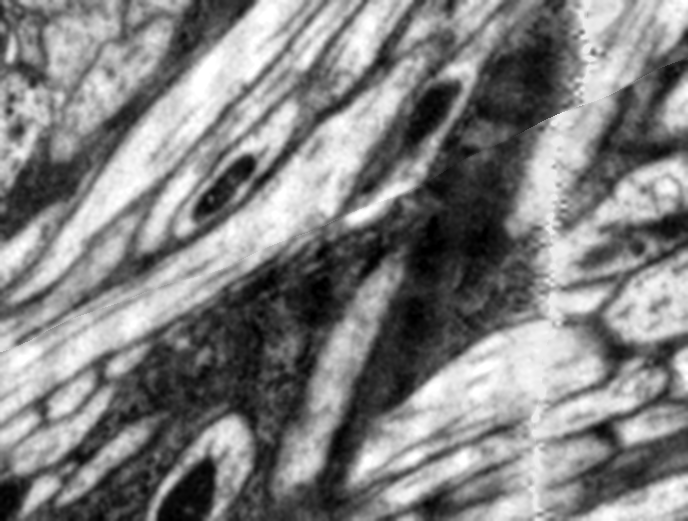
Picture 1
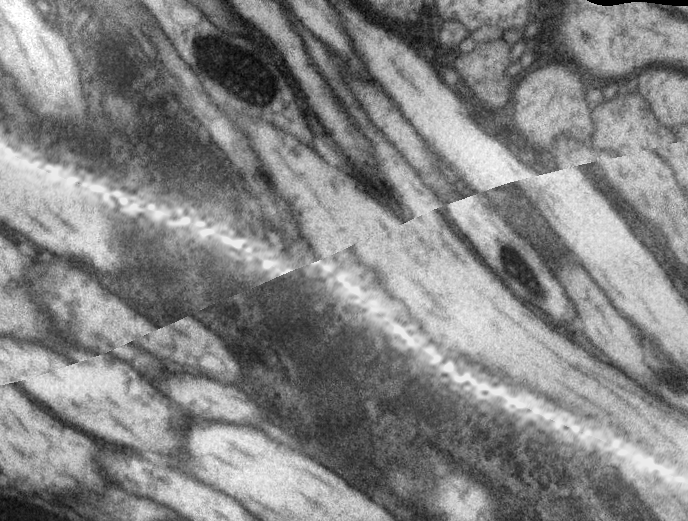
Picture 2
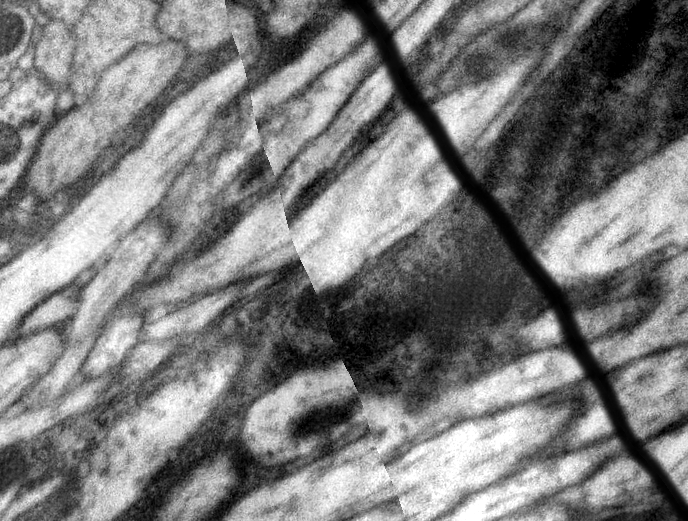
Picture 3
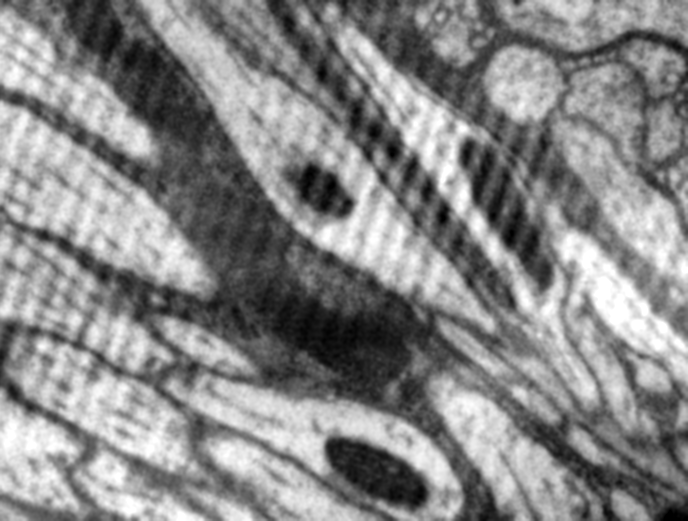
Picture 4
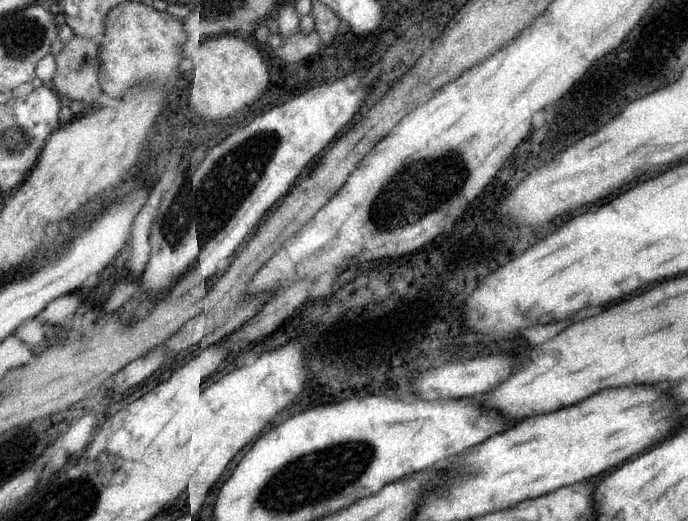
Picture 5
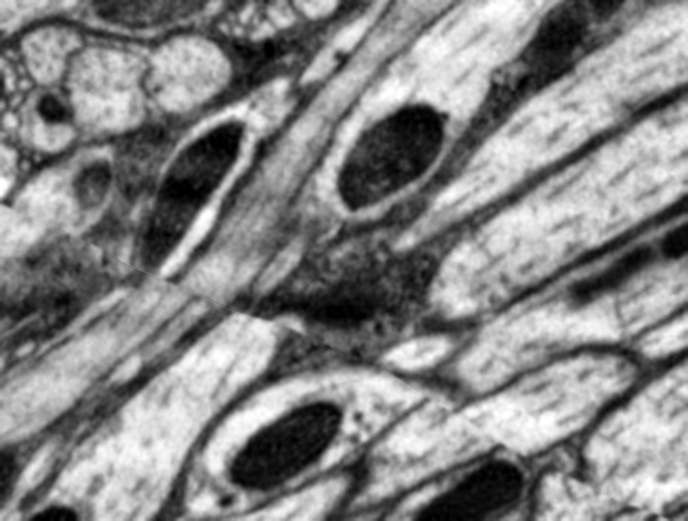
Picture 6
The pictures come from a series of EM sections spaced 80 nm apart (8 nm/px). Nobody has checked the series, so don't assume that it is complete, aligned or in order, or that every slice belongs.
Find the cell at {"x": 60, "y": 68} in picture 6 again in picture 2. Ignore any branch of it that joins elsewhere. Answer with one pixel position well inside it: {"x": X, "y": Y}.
{"x": 676, "y": 98}

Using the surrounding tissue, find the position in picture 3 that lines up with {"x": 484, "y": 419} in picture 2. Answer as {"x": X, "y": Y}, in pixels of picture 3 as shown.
{"x": 282, "y": 332}

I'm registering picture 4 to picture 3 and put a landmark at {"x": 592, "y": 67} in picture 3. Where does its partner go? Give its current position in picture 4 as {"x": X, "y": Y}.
{"x": 123, "y": 48}

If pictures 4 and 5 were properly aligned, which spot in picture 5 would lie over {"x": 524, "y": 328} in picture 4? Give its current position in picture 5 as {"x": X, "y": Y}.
{"x": 191, "y": 275}

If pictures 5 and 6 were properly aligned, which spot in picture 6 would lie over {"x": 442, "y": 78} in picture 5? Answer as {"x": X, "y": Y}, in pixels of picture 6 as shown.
{"x": 400, "y": 47}

